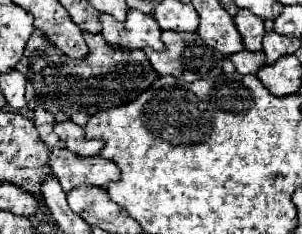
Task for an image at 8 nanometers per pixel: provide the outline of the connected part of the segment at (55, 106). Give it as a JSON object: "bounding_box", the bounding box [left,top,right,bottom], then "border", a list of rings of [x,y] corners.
{"bounding_box":[16,28,158,114],"border":[[[38,28],[32,32],[16,66],[16,70],[26,78],[26,102],[30,110],[44,106],[52,114],[60,110],[66,114],[96,114],[134,100],[142,90],[152,86],[154,78],[158,78],[142,50],[122,50],[118,46],[110,46],[100,34],[84,32],[84,38],[88,44],[88,54],[84,60],[74,62],[74,58],[60,54],[52,42],[46,42],[46,36],[40,34]]]}

